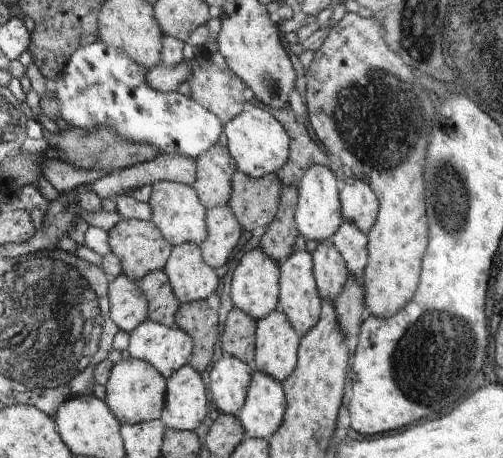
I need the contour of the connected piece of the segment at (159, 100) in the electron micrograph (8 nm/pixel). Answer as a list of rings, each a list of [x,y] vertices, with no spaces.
[[[100,40],[78,47],[70,56],[49,93],[58,101],[60,118],[73,128],[95,126],[116,131],[120,137],[156,147],[158,155],[182,155],[196,159],[218,142],[222,121],[206,107],[179,92],[161,92],[146,83],[146,69],[123,51]]]

